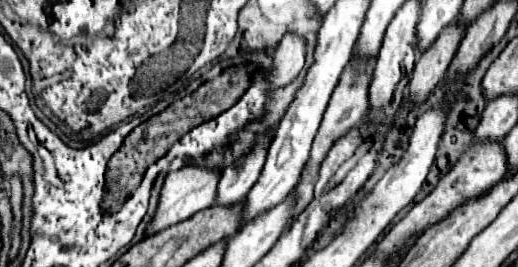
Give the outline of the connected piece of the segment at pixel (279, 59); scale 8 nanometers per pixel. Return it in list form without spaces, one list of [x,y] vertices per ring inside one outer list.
[[[286,32],[286,36],[282,38],[280,46],[274,52],[274,74],[270,76],[272,84],[276,88],[282,88],[286,84],[290,84],[298,72],[304,66],[304,36],[298,36],[296,32]]]

